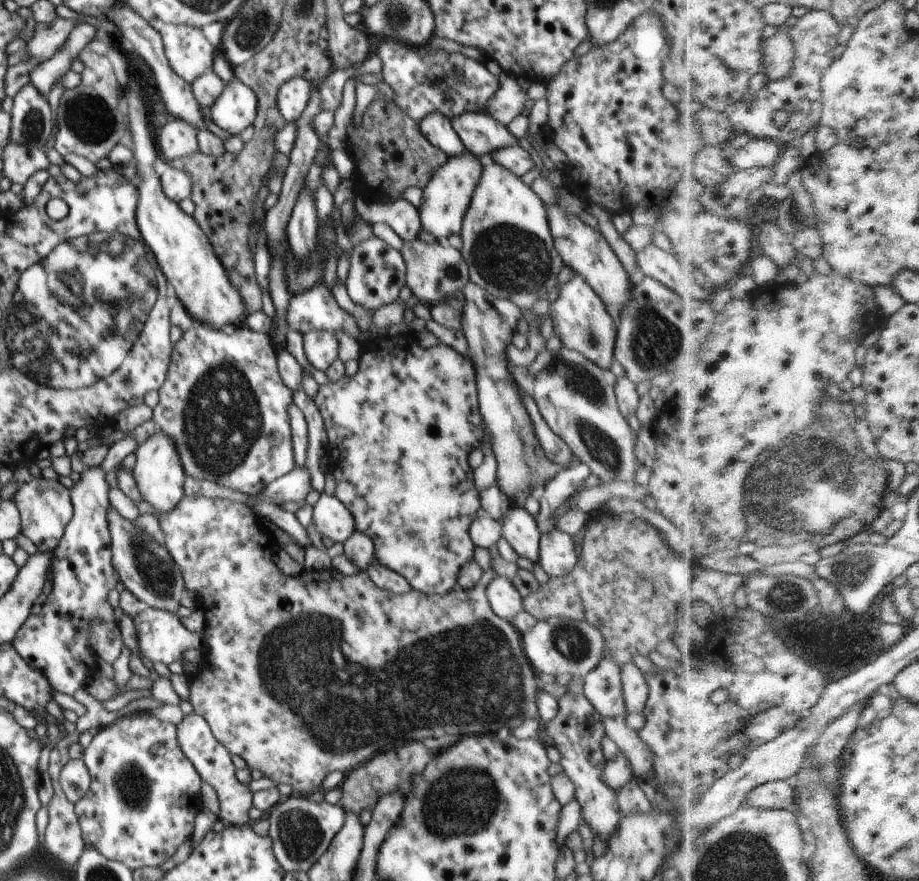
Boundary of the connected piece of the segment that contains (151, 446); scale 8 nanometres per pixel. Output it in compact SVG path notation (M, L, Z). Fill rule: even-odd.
M156 430L152 436L146 441L138 444L135 450L136 463L132 470L136 484L141 492L143 500L148 501L156 510L158 510L157 518L160 514L170 512L175 504L178 504L182 497L185 496L184 483L185 483L185 470L182 466L178 449L176 448L173 438L170 438L165 432Z

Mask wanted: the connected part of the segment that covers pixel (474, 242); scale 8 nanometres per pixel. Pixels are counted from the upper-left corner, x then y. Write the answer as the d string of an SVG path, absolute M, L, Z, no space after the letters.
M482 155L481 161L482 176L471 196L460 232L463 240L461 253L469 268L469 278L496 298L509 300L521 310L532 311L538 300L552 300L561 286L558 276L565 266L553 243L546 204L519 176L496 163L492 155Z

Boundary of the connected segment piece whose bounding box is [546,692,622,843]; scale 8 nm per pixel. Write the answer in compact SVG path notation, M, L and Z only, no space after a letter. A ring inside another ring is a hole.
M566 693L557 700L559 704L556 717L546 726L546 732L554 740L560 752L559 763L570 780L575 784L575 799L580 803L584 822L596 837L605 843L619 827L621 812L618 808L617 794L602 782L601 774L607 761L602 753L602 737L605 726L598 711L590 704L584 694Z

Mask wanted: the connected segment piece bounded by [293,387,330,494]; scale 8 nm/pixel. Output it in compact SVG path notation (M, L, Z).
M302 387L294 393L294 404L302 410L307 420L307 451L306 466L311 476L311 485L316 492L324 493L325 474L320 469L320 460L328 446L329 436L316 403L304 393Z

